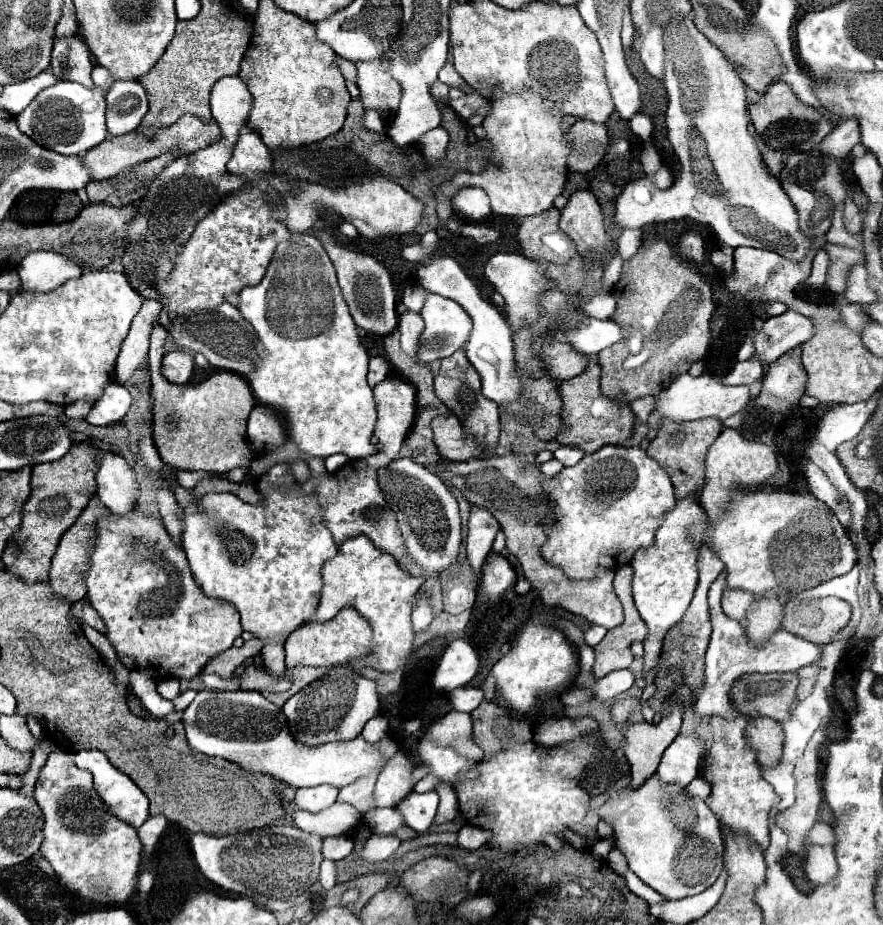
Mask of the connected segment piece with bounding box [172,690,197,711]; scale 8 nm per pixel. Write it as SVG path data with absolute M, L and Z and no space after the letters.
M187 690L182 692L179 696L172 700L176 711L183 711L192 700L195 698L197 692L194 690Z

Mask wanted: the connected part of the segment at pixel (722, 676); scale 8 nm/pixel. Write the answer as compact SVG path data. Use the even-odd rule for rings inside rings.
M720 574L714 584L710 586L710 624L712 624L712 634L710 634L710 644L706 650L706 684L698 694L696 700L696 712L702 716L718 716L730 718L730 700L728 700L728 690L734 678L740 678L746 672L796 672L802 666L812 664L820 656L820 646L806 642L786 630L778 630L770 642L762 642L762 646L754 646L754 642L748 640L742 624L734 622L728 618L722 608L720 608L720 596L726 588L724 574Z

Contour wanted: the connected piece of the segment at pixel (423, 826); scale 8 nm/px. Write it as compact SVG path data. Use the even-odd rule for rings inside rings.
M412 792L398 804L398 810L402 812L406 824L416 832L428 830L428 826L434 822L436 808L438 808L436 792L424 792L424 794Z

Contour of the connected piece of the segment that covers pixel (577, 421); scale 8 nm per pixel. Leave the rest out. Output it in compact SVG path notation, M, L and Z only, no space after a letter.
M588 358L588 366L582 374L562 380L558 384L558 394L562 398L562 428L556 436L560 444L578 446L584 452L596 452L606 444L624 444L632 436L632 410L628 402L616 402L600 394L600 368L594 364L596 358Z

